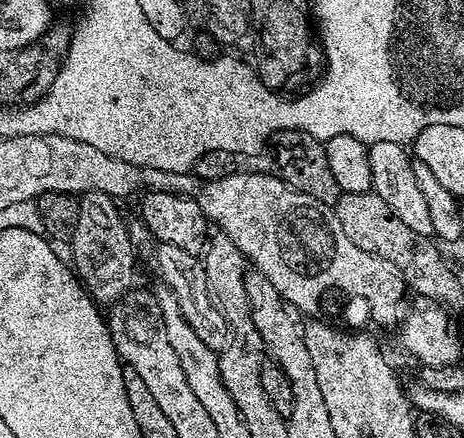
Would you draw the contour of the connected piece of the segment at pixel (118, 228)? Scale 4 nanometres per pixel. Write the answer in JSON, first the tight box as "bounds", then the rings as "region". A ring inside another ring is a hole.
{"bounds":[70,191,136,307],"region":[[[90,191],[79,194],[78,200],[78,227],[70,238],[70,261],[81,285],[97,306],[111,307],[131,290],[128,288],[132,285],[132,268],[136,265],[136,253],[132,250],[134,239],[129,226],[124,226],[124,217],[116,206],[119,204],[110,195]]]}

